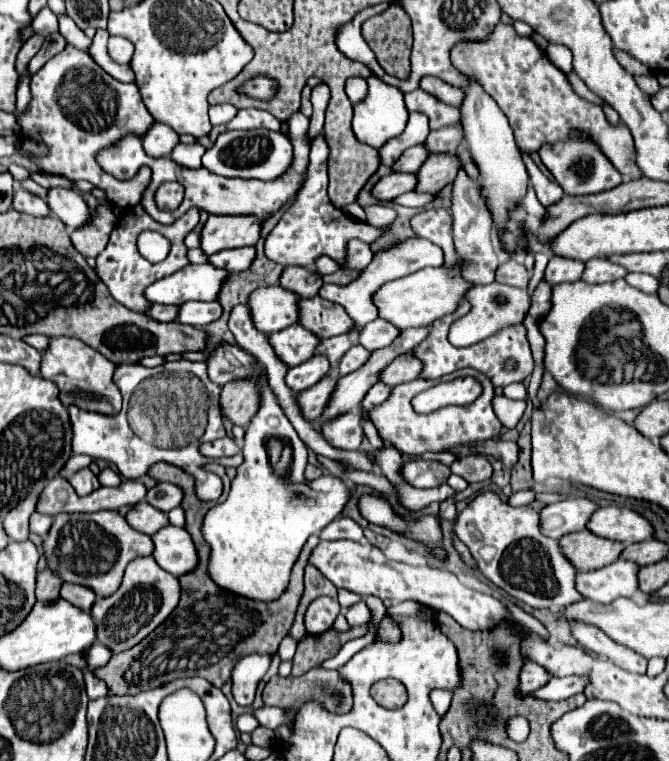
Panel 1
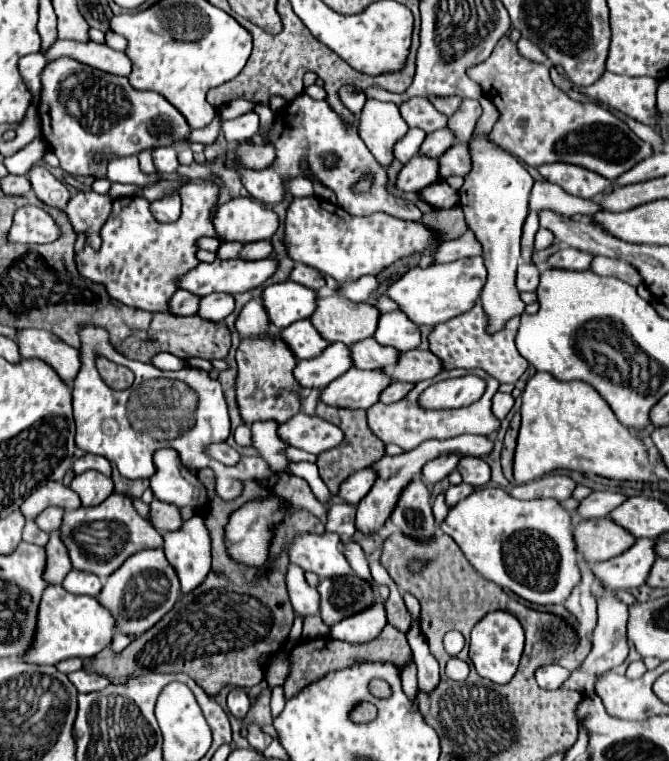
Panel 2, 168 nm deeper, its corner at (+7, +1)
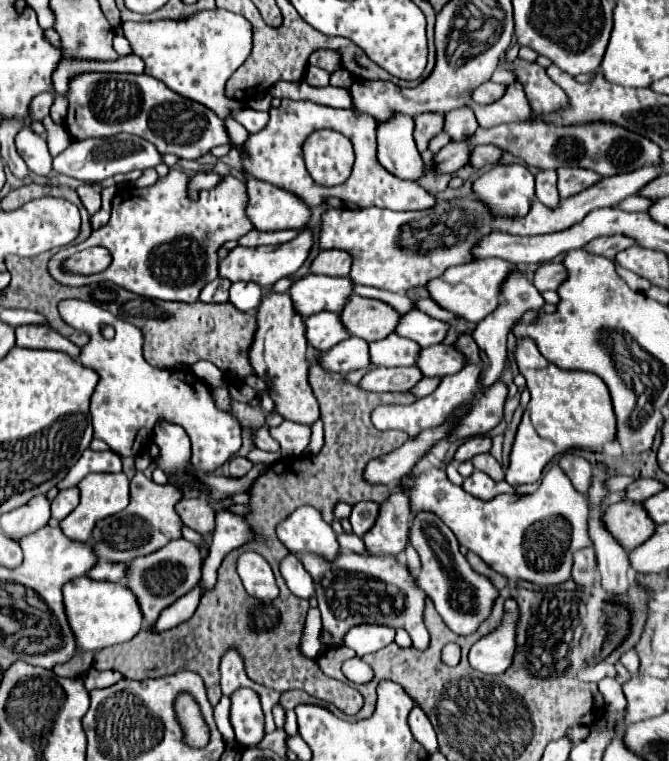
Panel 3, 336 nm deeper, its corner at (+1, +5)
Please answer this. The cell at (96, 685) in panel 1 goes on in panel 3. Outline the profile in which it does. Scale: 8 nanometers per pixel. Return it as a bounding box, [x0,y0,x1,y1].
[82,667,122,691]

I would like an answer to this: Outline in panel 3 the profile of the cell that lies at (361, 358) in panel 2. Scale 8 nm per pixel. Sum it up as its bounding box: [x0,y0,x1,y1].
[370,333,420,367]

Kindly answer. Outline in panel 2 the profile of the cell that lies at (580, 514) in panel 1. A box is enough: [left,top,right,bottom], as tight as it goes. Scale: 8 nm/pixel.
[576,491,626,519]

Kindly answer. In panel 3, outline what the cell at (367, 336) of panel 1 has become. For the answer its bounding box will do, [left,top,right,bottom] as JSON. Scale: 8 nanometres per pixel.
[396,309,450,347]

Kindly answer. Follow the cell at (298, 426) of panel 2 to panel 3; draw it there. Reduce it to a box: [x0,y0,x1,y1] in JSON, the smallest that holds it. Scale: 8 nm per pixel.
[268,421,310,457]

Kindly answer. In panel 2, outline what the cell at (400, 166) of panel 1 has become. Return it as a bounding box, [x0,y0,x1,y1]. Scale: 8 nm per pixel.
[418,127,456,159]

